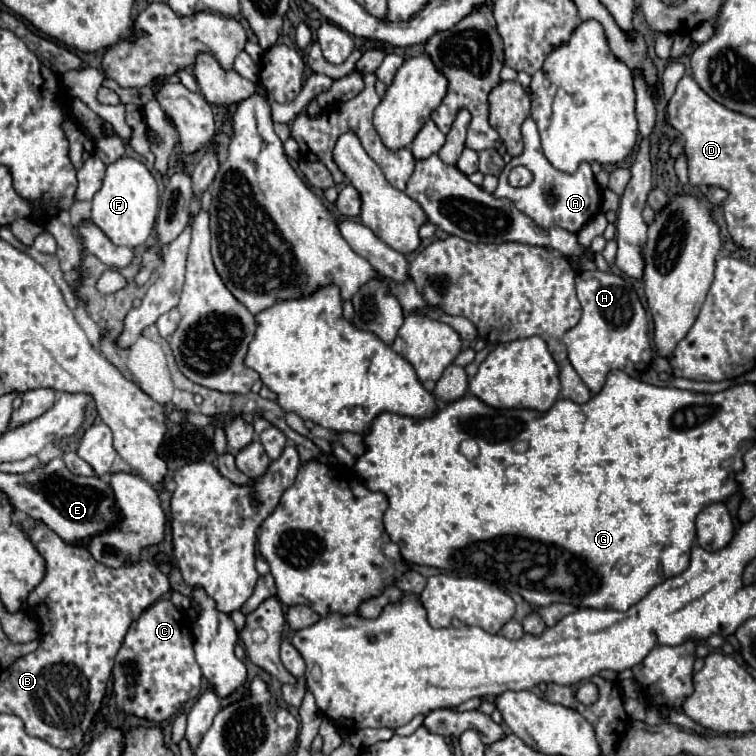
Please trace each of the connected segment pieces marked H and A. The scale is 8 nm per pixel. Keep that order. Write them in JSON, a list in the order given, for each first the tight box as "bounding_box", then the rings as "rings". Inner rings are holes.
[{"bounding_box":[563,270,653,394],"rings":[[[599,270],[577,272],[575,284],[583,314],[579,324],[563,336],[563,342],[569,350],[569,362],[575,372],[593,394],[603,388],[611,370],[621,370],[633,378],[639,378],[649,368],[653,350],[649,344],[647,314],[633,286],[621,276],[605,274]]]},{"bounding_box":[495,118,601,234],"rings":[[[527,118],[521,126],[521,134],[523,134],[523,142],[525,142],[525,150],[521,156],[513,158],[505,170],[499,176],[499,186],[495,190],[495,198],[509,198],[513,200],[513,204],[525,214],[529,216],[537,226],[543,228],[565,228],[573,234],[577,234],[577,230],[581,230],[597,212],[601,206],[601,190],[597,186],[597,180],[591,172],[591,166],[585,162],[583,166],[579,166],[579,170],[575,174],[563,174],[559,170],[555,170],[549,160],[545,158],[543,150],[541,150],[541,142],[539,142],[539,130],[535,126],[535,122],[531,118]],[[515,166],[525,166],[533,172],[533,180],[529,186],[525,188],[511,188],[507,182],[507,176],[511,172],[511,168]],[[549,196],[553,196],[553,204],[549,202]]]}]

